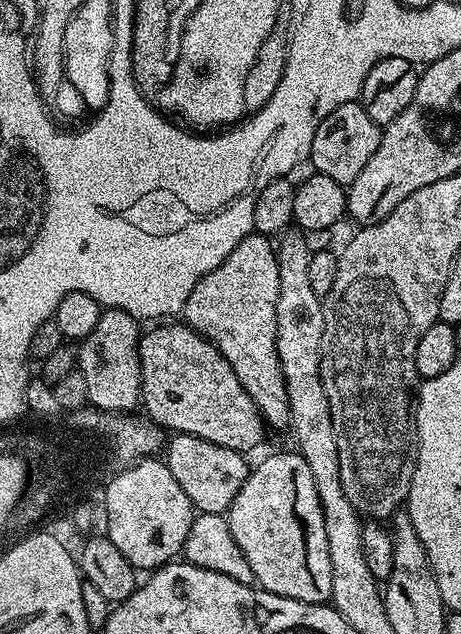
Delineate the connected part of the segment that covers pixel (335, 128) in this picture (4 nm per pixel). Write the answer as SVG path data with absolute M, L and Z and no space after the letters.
M360 101L348 102L335 108L335 112L331 112L331 116L327 116L323 124L319 124L315 132L315 140L311 140L308 161L313 162L312 169L316 173L331 176L331 180L347 188L355 180L355 176L363 172L367 160L375 156L375 148L379 148L381 132L382 127L373 122L371 116L367 116Z

